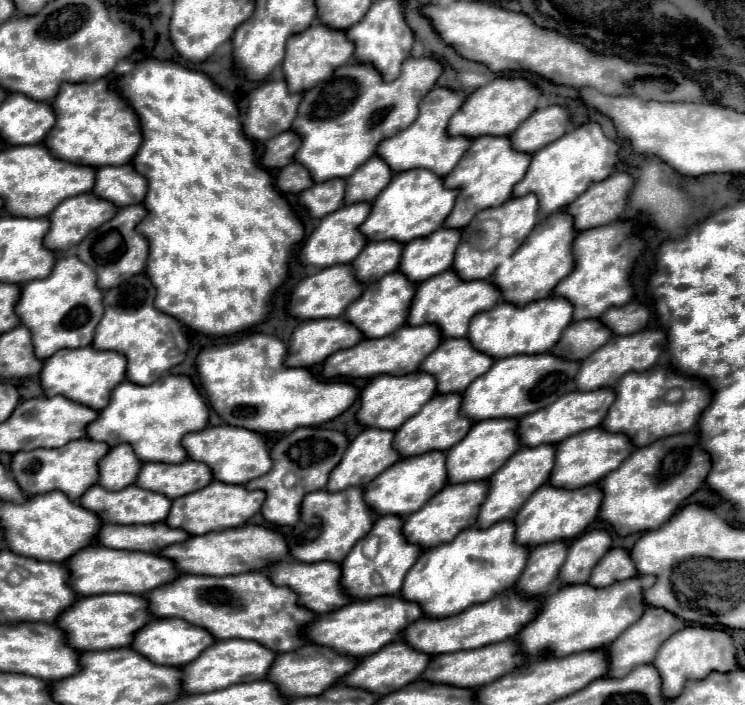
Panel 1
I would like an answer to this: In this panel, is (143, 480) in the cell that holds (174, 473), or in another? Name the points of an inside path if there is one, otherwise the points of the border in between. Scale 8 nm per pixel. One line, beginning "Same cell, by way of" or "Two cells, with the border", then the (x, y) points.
Same cell, by way of (149, 482)

